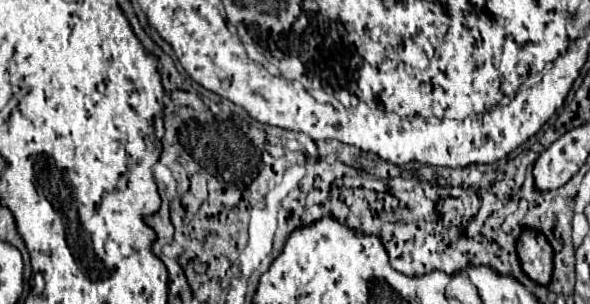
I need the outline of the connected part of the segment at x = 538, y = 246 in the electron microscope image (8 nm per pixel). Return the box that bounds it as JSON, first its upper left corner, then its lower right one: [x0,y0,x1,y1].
[517,232,553,286]

